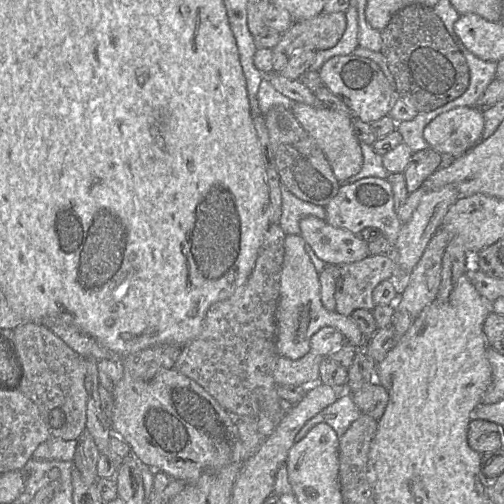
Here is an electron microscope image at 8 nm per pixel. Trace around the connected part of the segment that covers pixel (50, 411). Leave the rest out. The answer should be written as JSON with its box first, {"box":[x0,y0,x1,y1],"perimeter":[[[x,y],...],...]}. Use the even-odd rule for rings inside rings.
{"box":[12,322,86,440],"perimeter":[[[22,322],[12,339],[25,372],[20,391],[36,404],[51,437],[77,440],[86,428],[86,359],[42,324]]]}

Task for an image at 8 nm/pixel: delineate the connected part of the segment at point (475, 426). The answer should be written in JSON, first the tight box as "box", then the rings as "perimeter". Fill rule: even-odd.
{"box":[467,419,503,454],"perimeter":[[[471,419],[467,441],[470,448],[479,454],[497,451],[503,448],[503,427],[494,422]]]}

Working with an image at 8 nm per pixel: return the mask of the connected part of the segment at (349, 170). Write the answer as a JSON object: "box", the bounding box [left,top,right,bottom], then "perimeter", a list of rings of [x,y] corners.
{"box":[292,103,363,184],"perimeter":[[[293,103],[292,113],[302,128],[314,139],[327,158],[337,180],[342,184],[358,174],[363,166],[363,154],[353,130],[353,118],[325,106]]]}

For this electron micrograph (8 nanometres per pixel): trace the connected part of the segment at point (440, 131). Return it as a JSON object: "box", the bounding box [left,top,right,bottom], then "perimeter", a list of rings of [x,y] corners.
{"box":[423,107,484,157],"perimeter":[[[458,107],[432,120],[423,137],[440,154],[460,157],[481,142],[484,130],[483,111],[477,107]]]}

